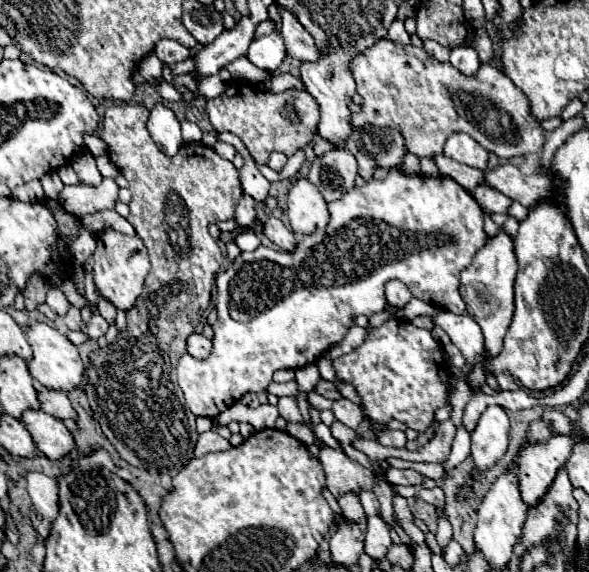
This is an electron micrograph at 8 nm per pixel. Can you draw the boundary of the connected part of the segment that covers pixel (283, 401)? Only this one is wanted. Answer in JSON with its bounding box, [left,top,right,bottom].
[278,398,304,424]

